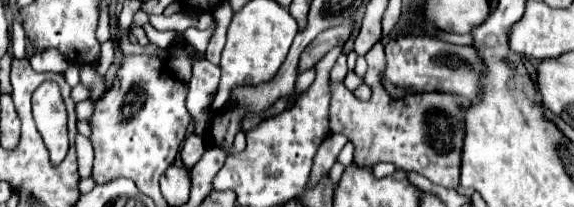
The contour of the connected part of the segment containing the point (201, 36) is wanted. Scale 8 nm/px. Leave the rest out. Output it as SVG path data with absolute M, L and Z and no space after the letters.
M215 20L206 30L198 31L198 29L190 27L183 32L183 37L185 37L185 40L191 43L191 45L193 45L193 47L195 47L199 52L205 52L215 27Z

